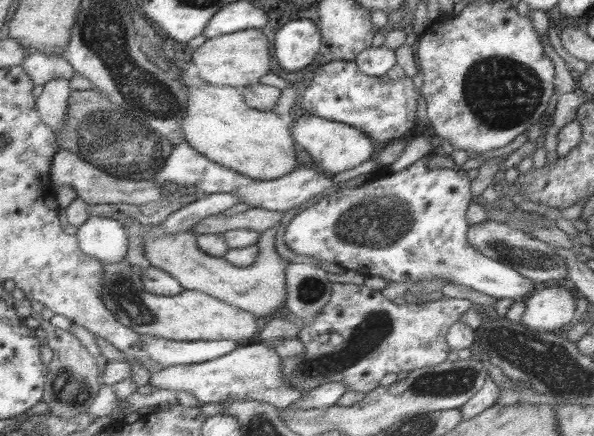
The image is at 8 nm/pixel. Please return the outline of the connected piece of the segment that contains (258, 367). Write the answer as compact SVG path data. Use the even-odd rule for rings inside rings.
M244 342L233 351L203 363L174 365L157 369L150 375L149 386L171 391L187 391L202 404L221 403L227 399L239 401L263 401L276 408L287 408L303 397L303 389L295 389L286 383L280 373L280 355L273 346L263 342Z

